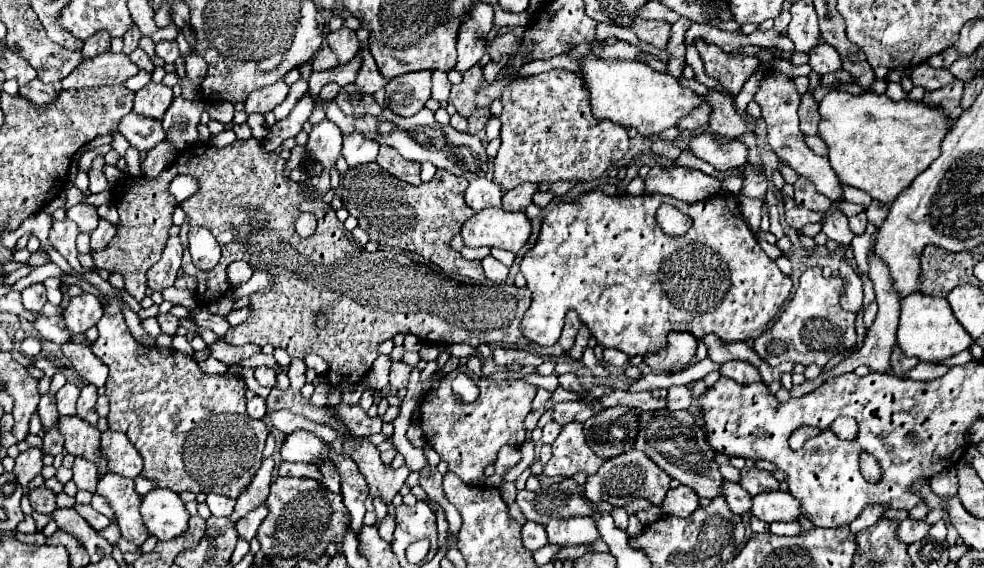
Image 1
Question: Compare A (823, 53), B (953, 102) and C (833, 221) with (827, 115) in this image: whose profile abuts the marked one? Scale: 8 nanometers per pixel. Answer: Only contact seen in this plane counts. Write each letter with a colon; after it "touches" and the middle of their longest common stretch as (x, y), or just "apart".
A: apart
B: touches (935, 108)
C: apart

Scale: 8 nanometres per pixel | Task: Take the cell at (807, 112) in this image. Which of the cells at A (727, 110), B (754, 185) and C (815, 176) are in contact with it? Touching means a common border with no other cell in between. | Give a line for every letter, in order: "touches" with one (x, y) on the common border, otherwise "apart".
A: apart
B: apart
C: touches (799, 118)

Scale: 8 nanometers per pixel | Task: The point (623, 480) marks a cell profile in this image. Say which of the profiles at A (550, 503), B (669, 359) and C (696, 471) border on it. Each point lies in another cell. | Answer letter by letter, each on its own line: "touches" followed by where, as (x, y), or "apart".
A: touches (589, 499)
B: apart
C: touches (653, 461)

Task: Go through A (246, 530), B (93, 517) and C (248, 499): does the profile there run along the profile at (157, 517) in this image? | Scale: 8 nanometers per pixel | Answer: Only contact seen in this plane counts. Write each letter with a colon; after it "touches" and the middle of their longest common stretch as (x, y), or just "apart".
A: apart
B: apart
C: apart

